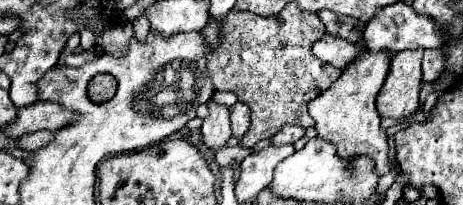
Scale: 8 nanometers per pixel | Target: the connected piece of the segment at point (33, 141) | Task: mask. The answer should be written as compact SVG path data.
M44 130L44 132L34 132L34 134L26 134L26 136L22 136L22 138L18 138L16 140L16 146L20 148L20 150L36 150L36 148L40 148L42 144L46 144L48 140L52 138L52 134L48 132L48 130Z

